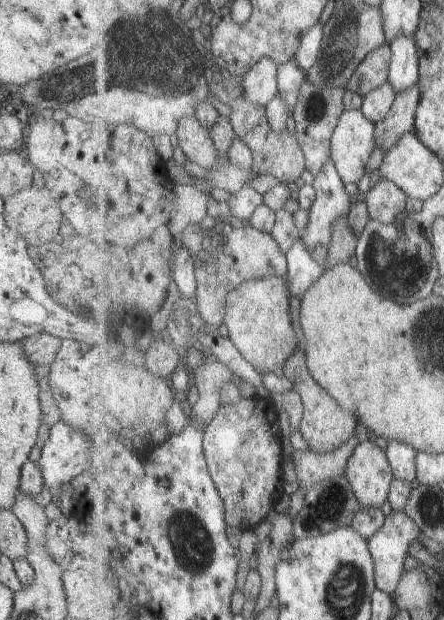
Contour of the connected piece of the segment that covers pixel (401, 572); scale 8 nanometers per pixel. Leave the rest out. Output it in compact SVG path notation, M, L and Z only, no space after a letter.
M392 512L384 529L371 537L371 550L377 563L377 586L394 595L406 575L406 559L412 543L424 532L408 512Z

